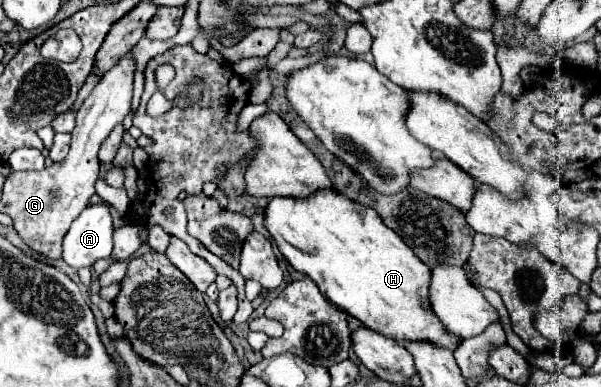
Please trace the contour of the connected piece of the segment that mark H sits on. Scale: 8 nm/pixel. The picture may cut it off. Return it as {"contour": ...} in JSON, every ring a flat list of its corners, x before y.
{"contour":[[333,190,315,192,305,200,273,198,269,200,269,206,265,210,265,226,273,234,279,250,291,262,291,266,309,276,327,300,345,310,349,316,357,318,365,328,393,338,401,344,419,340,437,344,447,350,455,350,461,344,461,338,447,332,431,308,429,266,415,256,415,252,401,240,401,236,397,236,383,224,373,208,365,208,361,204,357,206,351,200,345,200,345,196,337,196,337,192]]}

